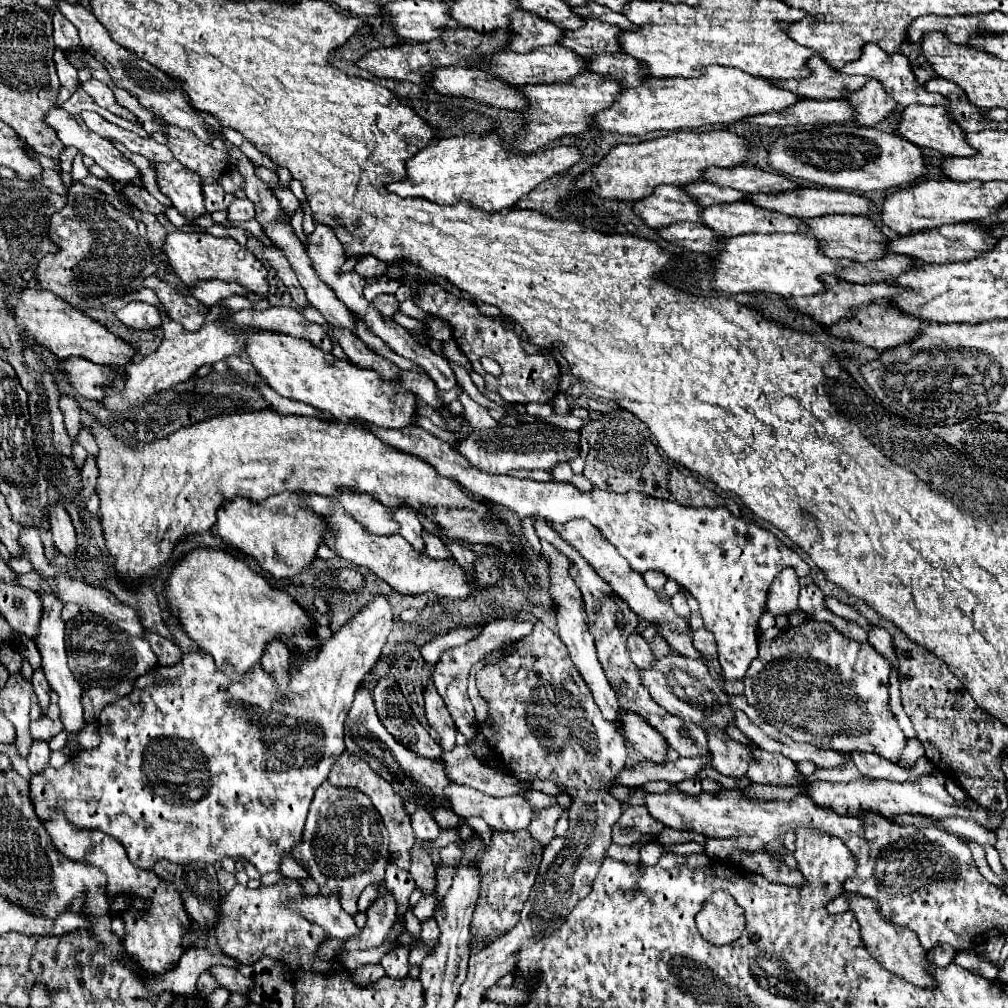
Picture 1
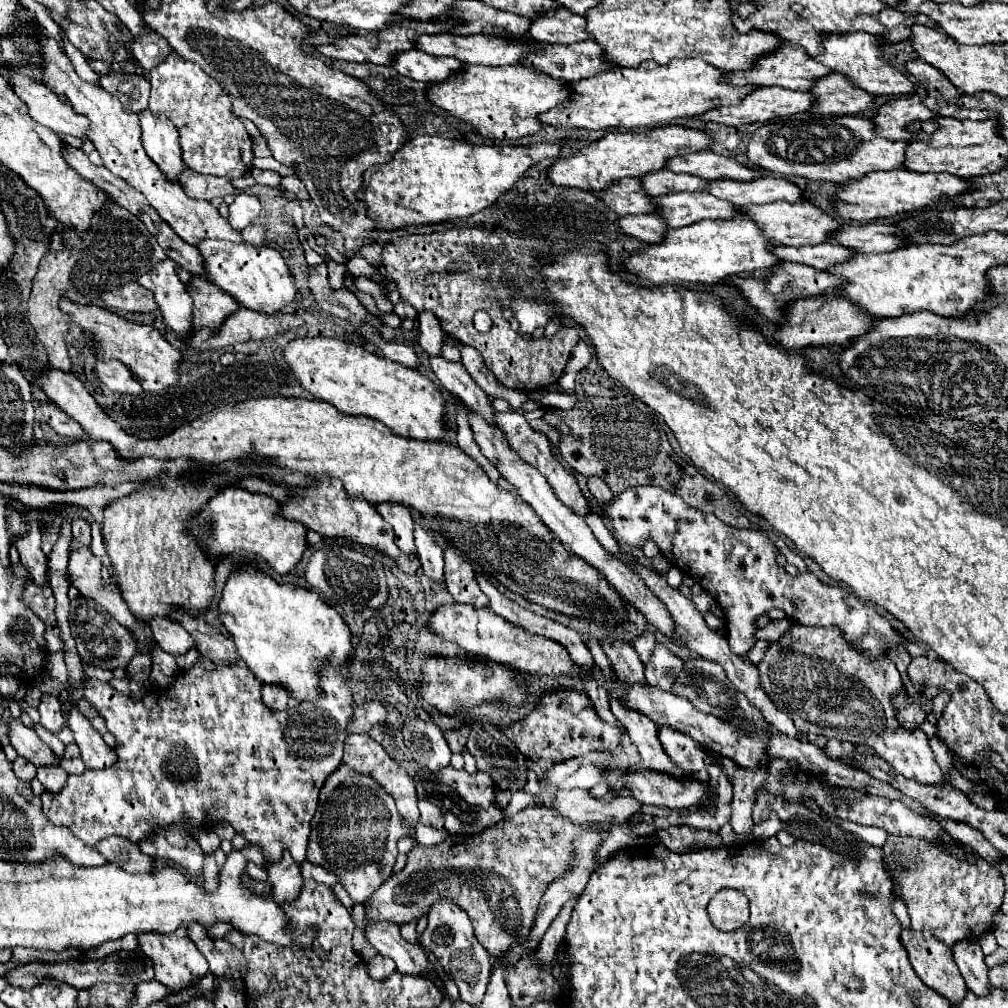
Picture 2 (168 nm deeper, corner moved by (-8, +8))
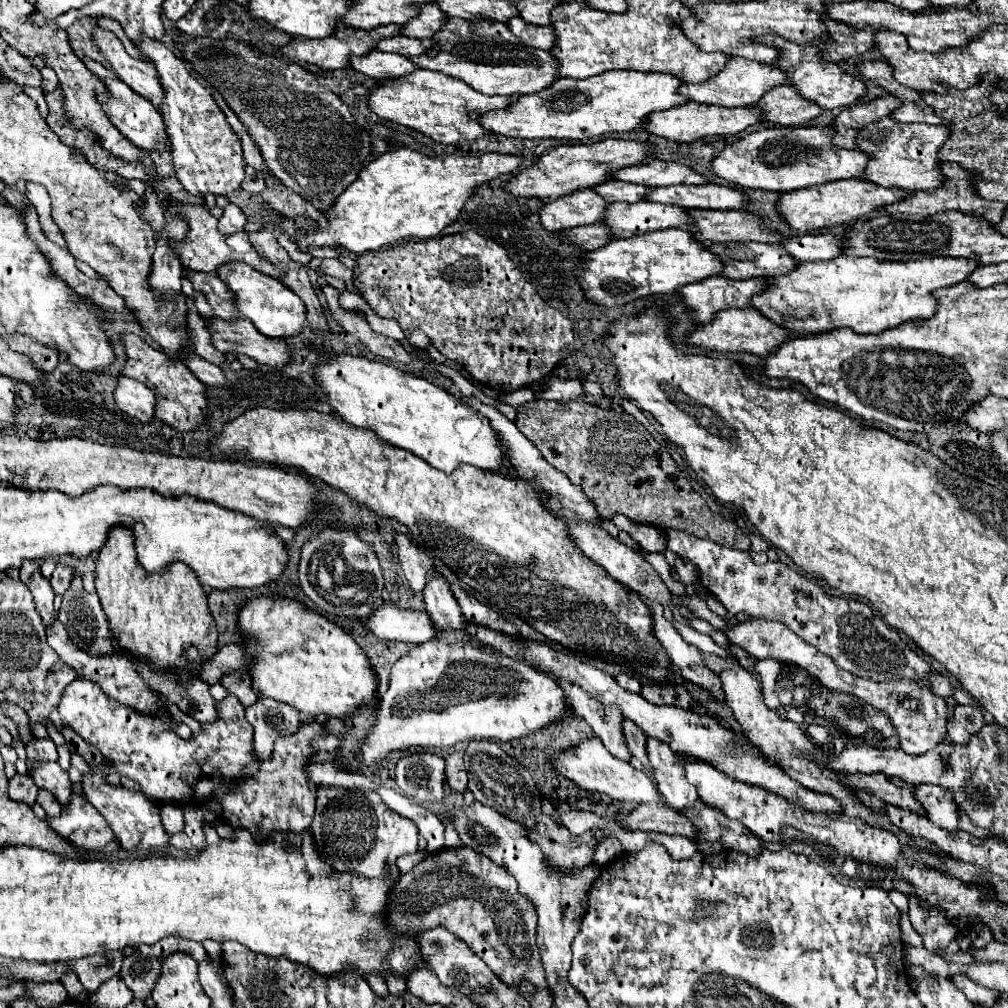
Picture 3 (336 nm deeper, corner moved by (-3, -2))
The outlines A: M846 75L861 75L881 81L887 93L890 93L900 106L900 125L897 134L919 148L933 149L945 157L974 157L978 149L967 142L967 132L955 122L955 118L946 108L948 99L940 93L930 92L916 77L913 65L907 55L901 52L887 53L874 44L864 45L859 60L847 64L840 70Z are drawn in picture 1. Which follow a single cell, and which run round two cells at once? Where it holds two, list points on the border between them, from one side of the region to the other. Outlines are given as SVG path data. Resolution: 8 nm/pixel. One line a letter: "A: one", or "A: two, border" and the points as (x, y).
A: two, border (945, 106), (942, 104), (911, 103), (901, 109)

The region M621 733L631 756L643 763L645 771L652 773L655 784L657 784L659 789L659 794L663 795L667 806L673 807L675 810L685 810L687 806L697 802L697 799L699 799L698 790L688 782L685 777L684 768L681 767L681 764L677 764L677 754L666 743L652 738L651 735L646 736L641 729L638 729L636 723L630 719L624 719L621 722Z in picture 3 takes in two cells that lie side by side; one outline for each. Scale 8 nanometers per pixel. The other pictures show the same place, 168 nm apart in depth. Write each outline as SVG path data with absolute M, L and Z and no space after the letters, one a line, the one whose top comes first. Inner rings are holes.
M624 719L621 722L621 733L624 738L624 743L628 748L628 752L631 753L631 756L638 759L643 763L643 767L645 767L645 771L652 771L653 767L650 765L645 744L646 744L646 734L643 733L641 729L638 729L636 723L631 721L630 719Z
M647 735L645 749L653 767L652 777L667 806L675 810L685 810L687 806L697 802L698 790L686 779L681 764L677 764L677 754L666 743L652 738L651 735Z

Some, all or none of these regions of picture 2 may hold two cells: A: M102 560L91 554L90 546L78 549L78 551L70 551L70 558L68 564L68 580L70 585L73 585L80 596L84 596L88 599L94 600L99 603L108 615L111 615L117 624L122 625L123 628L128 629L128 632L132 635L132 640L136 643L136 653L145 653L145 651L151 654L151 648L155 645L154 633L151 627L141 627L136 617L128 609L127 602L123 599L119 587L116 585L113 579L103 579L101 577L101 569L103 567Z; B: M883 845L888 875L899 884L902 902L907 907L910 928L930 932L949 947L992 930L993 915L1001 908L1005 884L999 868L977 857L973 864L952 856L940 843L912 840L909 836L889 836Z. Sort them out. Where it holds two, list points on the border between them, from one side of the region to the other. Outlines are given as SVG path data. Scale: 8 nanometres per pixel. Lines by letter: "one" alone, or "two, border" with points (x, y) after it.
A: one
B: one

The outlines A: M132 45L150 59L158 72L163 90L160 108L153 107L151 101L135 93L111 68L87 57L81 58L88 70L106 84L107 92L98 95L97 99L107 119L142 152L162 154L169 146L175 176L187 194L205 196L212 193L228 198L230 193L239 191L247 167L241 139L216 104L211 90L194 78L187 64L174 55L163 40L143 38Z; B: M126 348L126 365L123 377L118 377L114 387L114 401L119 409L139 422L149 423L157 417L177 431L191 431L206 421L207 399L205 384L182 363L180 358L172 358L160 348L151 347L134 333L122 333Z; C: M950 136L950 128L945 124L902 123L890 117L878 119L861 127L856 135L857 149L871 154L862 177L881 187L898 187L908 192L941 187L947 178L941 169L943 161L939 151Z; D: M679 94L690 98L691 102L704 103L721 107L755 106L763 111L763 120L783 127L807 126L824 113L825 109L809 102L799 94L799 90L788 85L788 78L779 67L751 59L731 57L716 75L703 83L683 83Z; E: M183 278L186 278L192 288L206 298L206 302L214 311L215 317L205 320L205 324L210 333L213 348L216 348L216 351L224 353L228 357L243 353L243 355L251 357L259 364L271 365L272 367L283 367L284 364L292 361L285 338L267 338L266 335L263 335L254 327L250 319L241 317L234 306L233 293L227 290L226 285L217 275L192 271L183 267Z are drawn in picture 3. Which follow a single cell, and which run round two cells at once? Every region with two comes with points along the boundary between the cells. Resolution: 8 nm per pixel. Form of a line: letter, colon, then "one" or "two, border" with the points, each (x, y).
A: two, border (159, 108), (158, 111), (164, 123), (164, 130), (169, 145)
B: two, border (123, 376), (143, 382), (153, 392), (156, 397), (155, 415)
C: one
D: two, border (787, 85), (774, 86), (755, 106)
E: two, border (215, 316), (232, 320), (241, 317)

